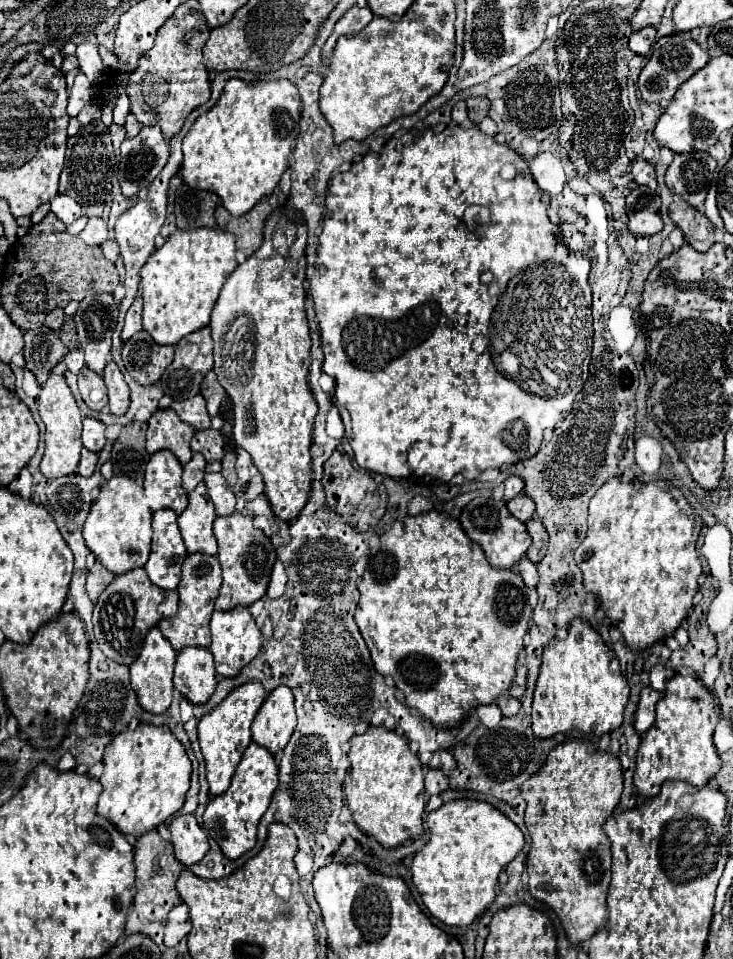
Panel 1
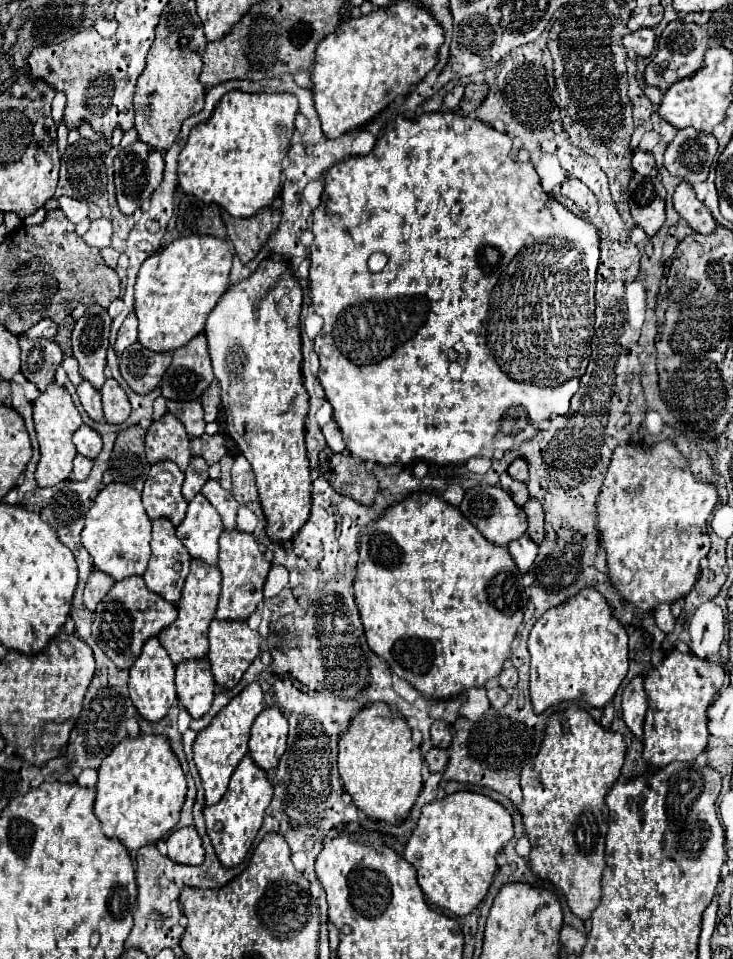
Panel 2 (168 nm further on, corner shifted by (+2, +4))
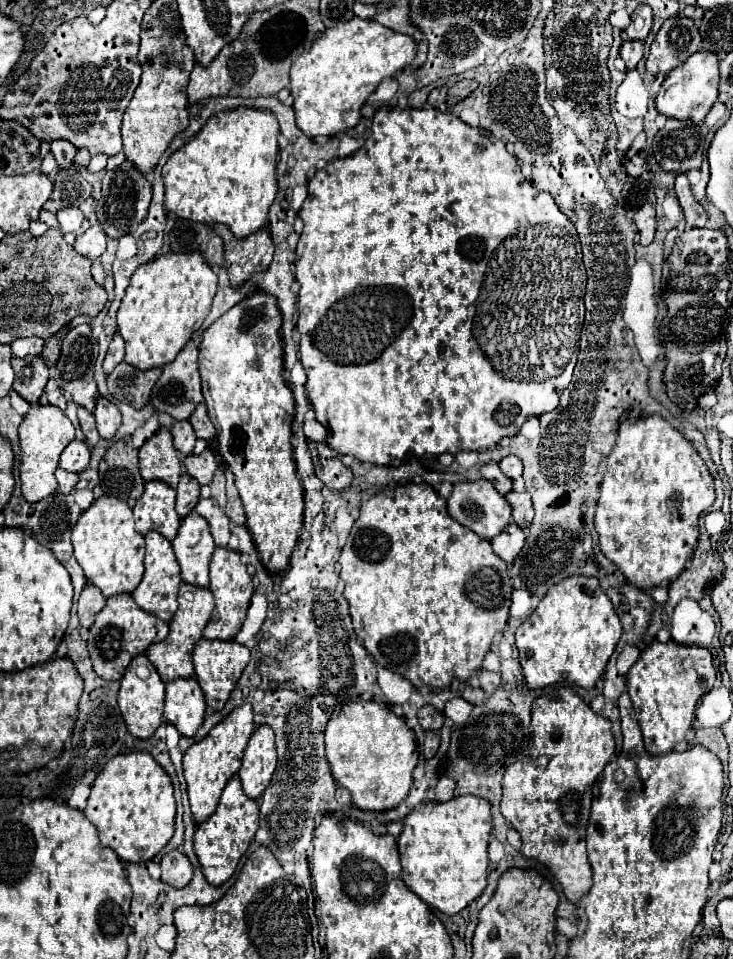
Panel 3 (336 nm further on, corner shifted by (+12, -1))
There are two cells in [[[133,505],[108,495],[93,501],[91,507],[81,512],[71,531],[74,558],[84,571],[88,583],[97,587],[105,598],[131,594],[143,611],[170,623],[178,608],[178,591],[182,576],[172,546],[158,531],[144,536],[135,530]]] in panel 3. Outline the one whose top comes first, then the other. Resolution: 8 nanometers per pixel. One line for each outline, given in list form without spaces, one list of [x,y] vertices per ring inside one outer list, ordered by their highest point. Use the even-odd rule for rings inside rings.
[[[108,495],[93,501],[91,507],[81,512],[71,531],[74,558],[84,571],[88,583],[97,587],[105,598],[119,594],[133,594],[145,573],[144,536],[135,530],[133,505]]]
[[[150,531],[150,533],[144,535],[144,540],[146,543],[146,553],[144,555],[145,573],[143,580],[133,591],[131,597],[143,611],[147,611],[147,613],[158,617],[162,621],[170,623],[178,608],[178,591],[180,591],[182,585],[179,562],[177,562],[172,541],[168,541],[158,531]]]

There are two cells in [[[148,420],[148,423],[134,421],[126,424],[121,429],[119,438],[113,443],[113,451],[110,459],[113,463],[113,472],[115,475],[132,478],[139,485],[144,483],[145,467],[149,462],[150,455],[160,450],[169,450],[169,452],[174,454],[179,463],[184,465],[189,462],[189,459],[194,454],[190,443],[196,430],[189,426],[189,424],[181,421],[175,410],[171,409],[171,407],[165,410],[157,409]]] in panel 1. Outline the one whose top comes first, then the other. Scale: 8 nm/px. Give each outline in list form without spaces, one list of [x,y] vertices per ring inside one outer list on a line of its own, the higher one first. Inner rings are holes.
[[[171,407],[157,409],[148,420],[147,453],[152,455],[160,450],[169,450],[179,463],[187,464],[194,454],[190,443],[196,430],[181,421]]]
[[[131,422],[121,429],[119,438],[113,443],[111,462],[115,475],[132,478],[142,485],[144,472],[150,455],[146,450],[148,423]]]

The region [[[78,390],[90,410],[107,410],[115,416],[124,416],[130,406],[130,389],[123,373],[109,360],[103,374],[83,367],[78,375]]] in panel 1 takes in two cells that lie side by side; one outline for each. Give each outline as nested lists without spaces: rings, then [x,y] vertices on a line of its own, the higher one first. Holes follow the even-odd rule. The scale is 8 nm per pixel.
[[[109,360],[102,377],[108,394],[107,411],[115,416],[124,416],[130,406],[130,389],[123,373],[115,362]]]
[[[83,367],[78,375],[78,388],[81,398],[90,410],[107,410],[108,394],[102,375]]]

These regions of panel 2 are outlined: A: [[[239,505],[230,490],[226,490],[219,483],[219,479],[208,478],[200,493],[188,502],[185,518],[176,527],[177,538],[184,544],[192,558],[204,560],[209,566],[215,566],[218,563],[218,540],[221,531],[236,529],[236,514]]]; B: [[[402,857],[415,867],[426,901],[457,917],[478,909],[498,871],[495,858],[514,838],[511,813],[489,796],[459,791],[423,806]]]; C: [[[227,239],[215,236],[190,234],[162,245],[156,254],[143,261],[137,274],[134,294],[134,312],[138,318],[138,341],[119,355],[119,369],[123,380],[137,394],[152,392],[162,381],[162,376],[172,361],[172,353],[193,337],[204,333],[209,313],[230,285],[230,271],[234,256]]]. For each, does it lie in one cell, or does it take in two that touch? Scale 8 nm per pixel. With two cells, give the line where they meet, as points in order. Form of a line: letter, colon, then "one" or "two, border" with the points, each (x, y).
A: two, border (200, 492), (218, 513), (224, 528)
B: one
C: two, border (138, 341), (155, 351), (168, 351), (171, 353)

